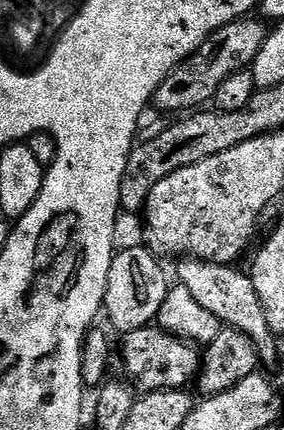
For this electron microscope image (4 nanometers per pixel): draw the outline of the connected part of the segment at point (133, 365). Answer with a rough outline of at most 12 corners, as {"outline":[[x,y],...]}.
{"outline":[[158,324],[122,335],[126,381],[143,394],[190,387],[200,351]]}

